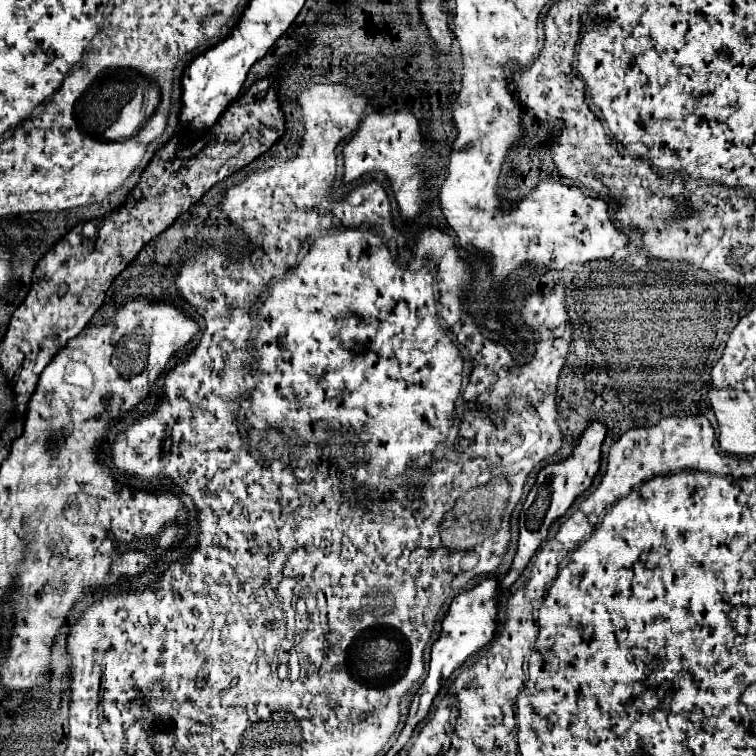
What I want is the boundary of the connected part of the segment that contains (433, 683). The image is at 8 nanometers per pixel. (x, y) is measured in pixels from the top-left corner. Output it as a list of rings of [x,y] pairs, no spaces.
[[[484,578],[480,584],[476,584],[472,590],[458,594],[452,604],[450,610],[442,622],[442,632],[440,638],[434,642],[432,646],[432,658],[430,658],[430,670],[428,670],[428,678],[424,680],[424,684],[418,688],[410,712],[408,712],[408,720],[404,724],[404,730],[400,734],[400,738],[410,738],[412,730],[416,728],[416,724],[420,720],[426,718],[426,714],[430,712],[432,700],[438,694],[440,686],[444,684],[444,680],[448,680],[448,676],[462,666],[462,662],[472,656],[474,652],[478,652],[482,646],[486,646],[496,630],[496,622],[498,622],[498,598],[500,598],[500,582],[496,578]]]

